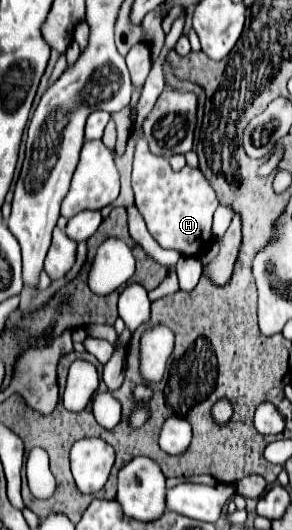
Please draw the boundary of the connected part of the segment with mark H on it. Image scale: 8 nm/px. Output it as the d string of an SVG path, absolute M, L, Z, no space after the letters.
M140 139L134 153L134 171L132 171L132 189L136 195L136 207L142 213L150 235L164 249L178 249L186 257L202 255L213 240L211 233L212 215L218 207L215 191L200 169L184 167L172 171L166 157L154 155L146 143Z

